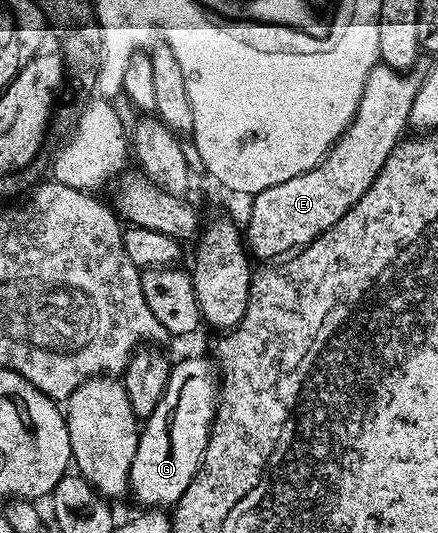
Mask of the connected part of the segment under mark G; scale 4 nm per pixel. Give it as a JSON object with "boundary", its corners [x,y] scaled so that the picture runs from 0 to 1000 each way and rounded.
{"boundary":[[[429,670],[404,685],[400,679],[386,690],[384,724],[370,749],[361,749],[361,764],[326,792],[306,869],[297,869],[292,886],[299,931],[311,931],[320,951],[400,949],[459,886],[498,758],[498,707],[486,679],[477,677],[466,670]]]}

